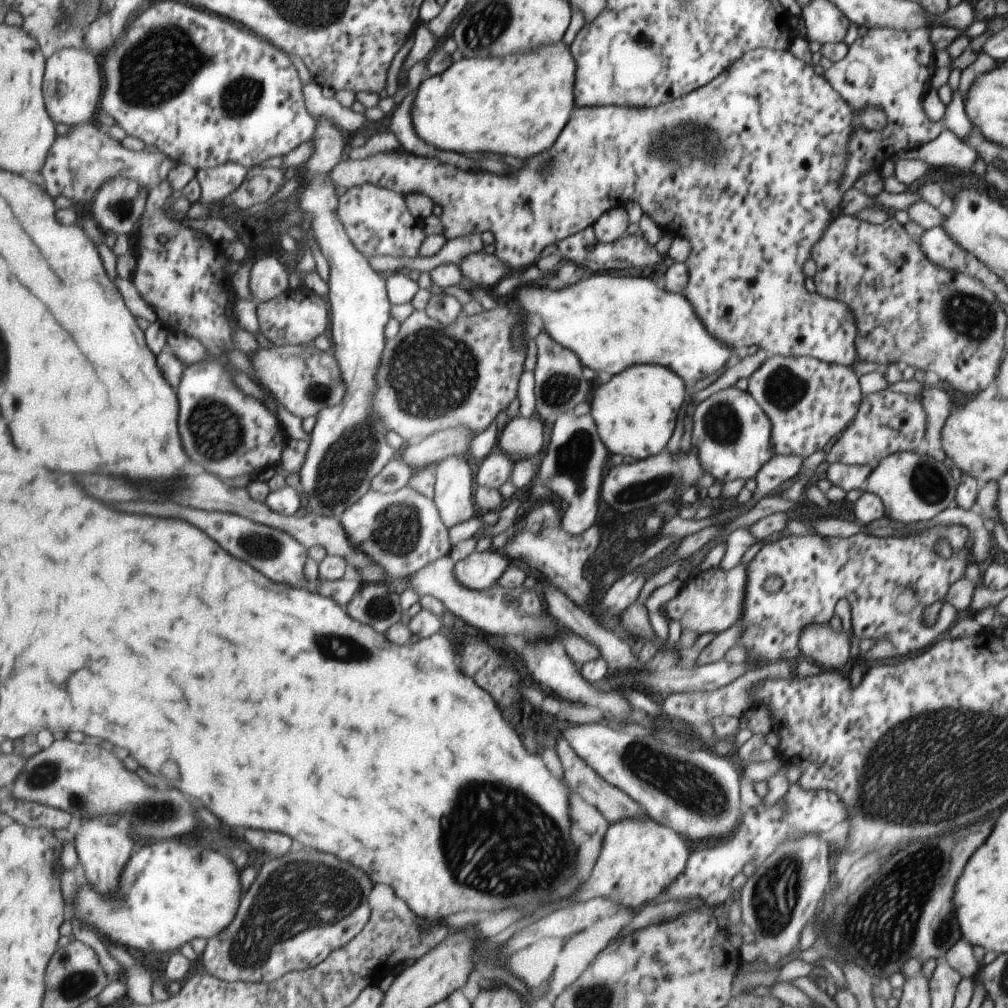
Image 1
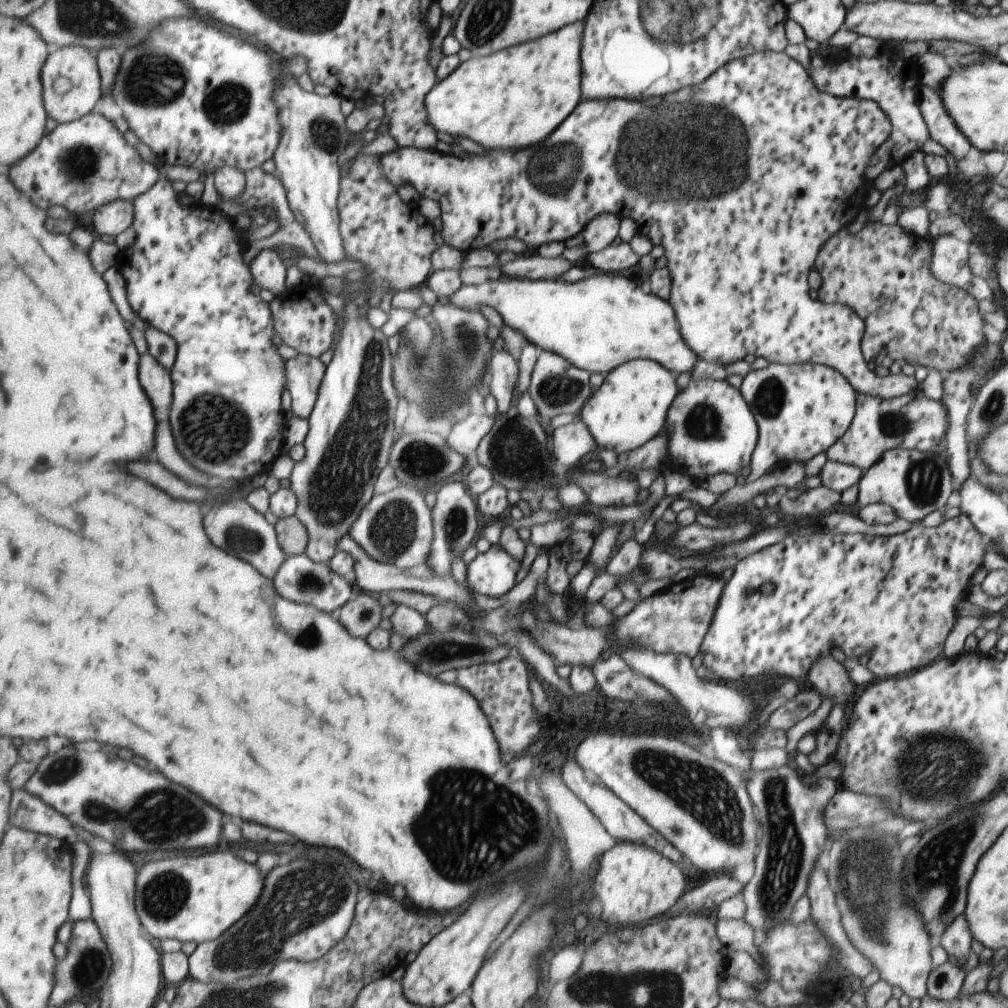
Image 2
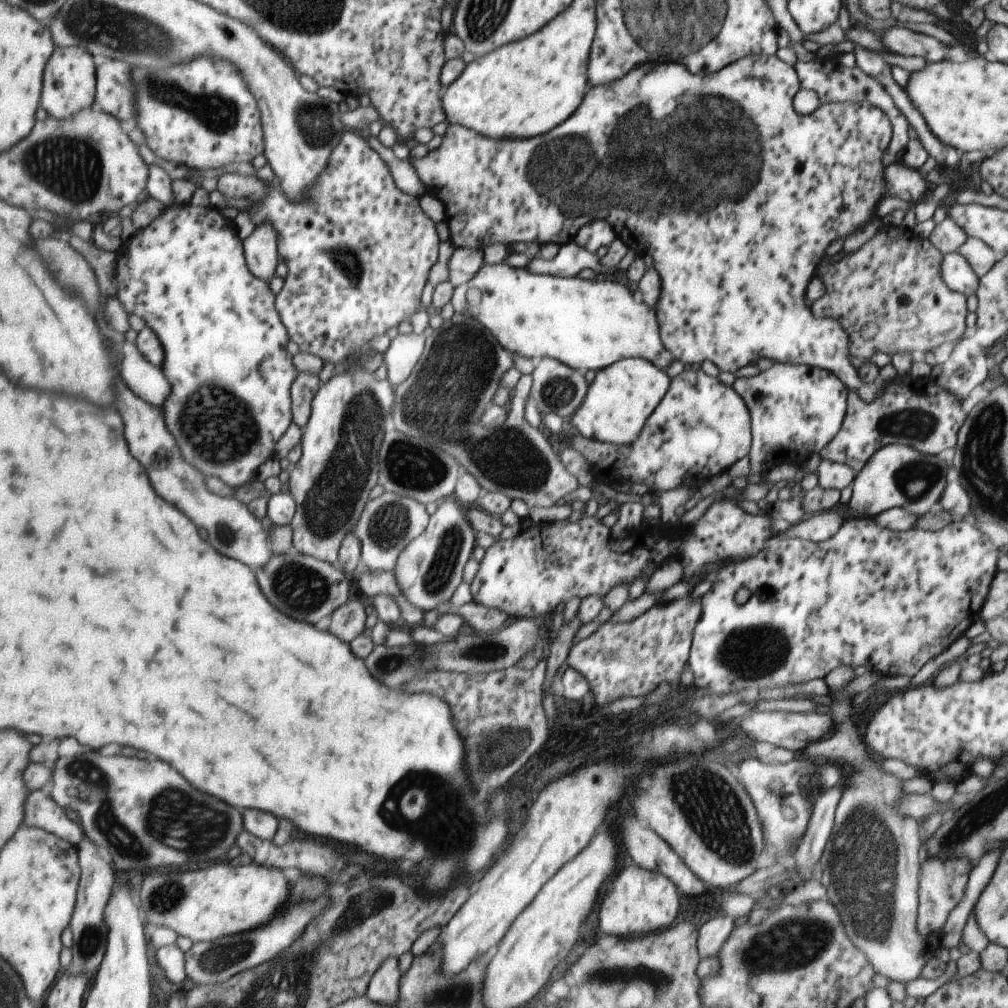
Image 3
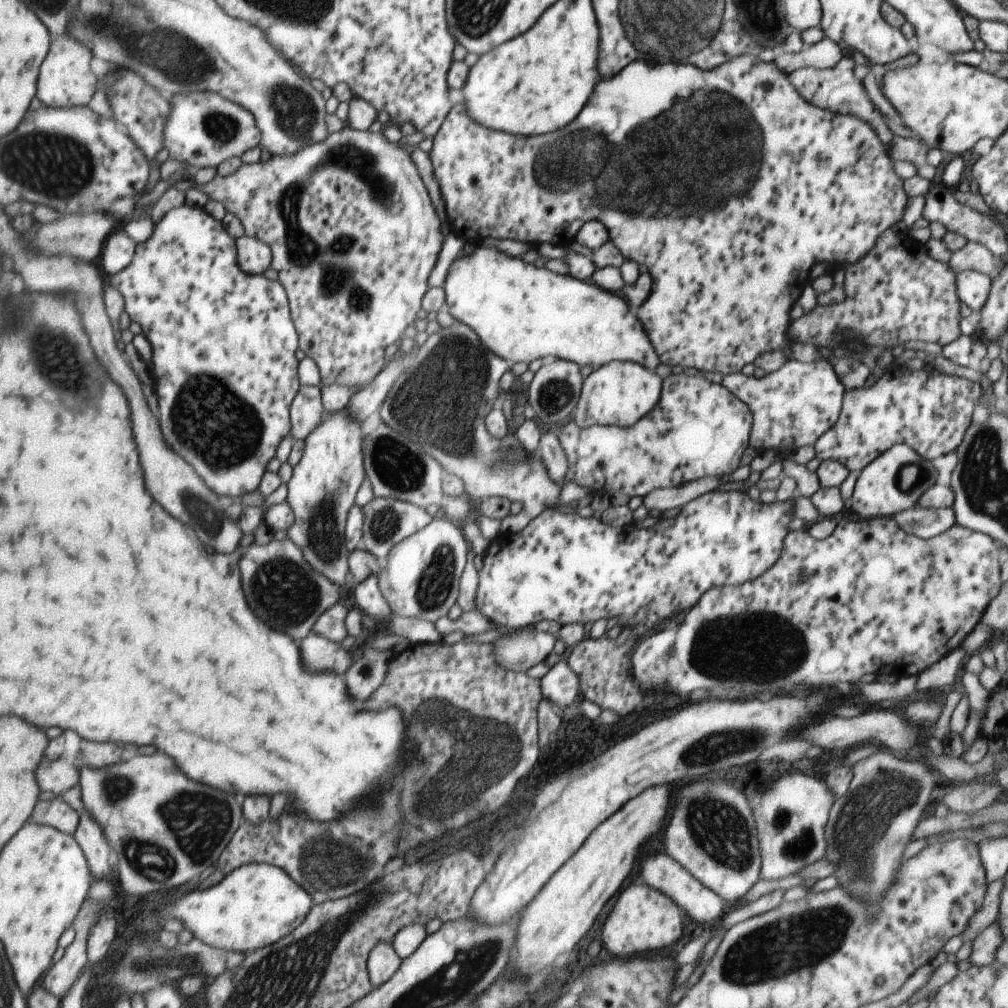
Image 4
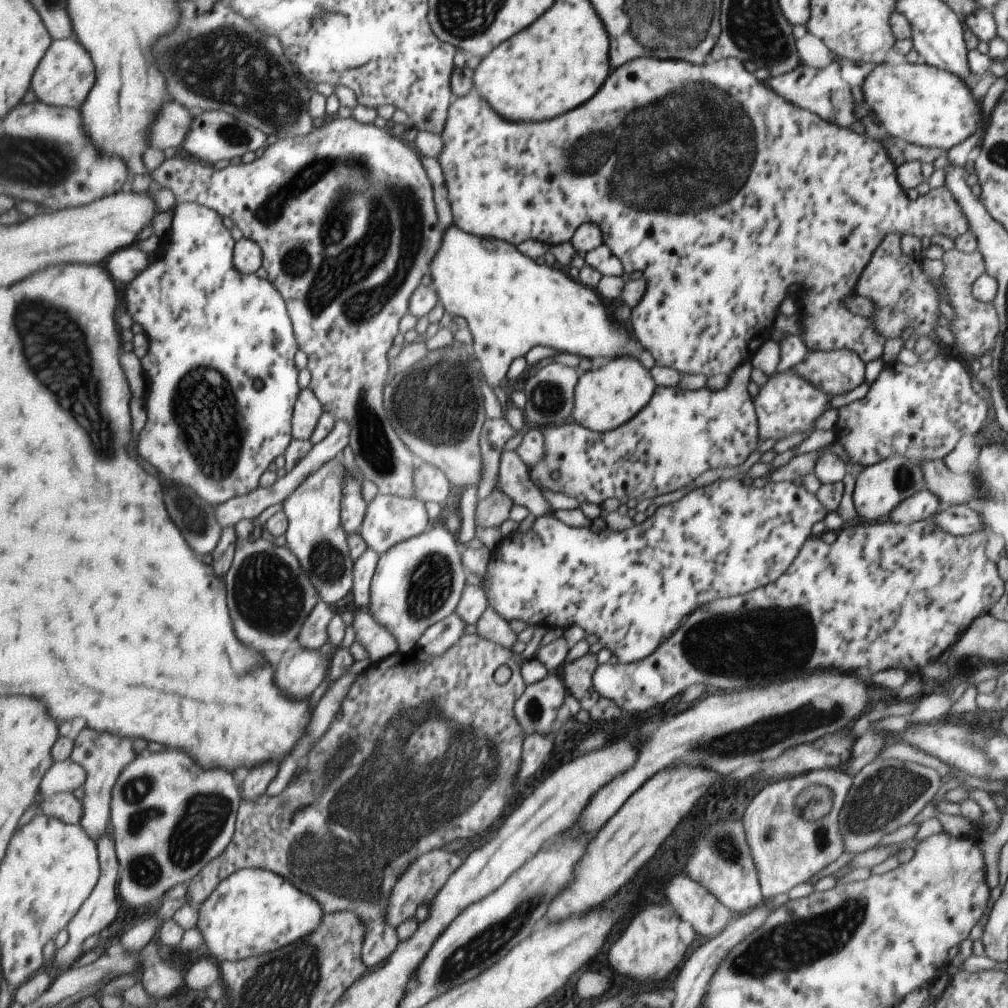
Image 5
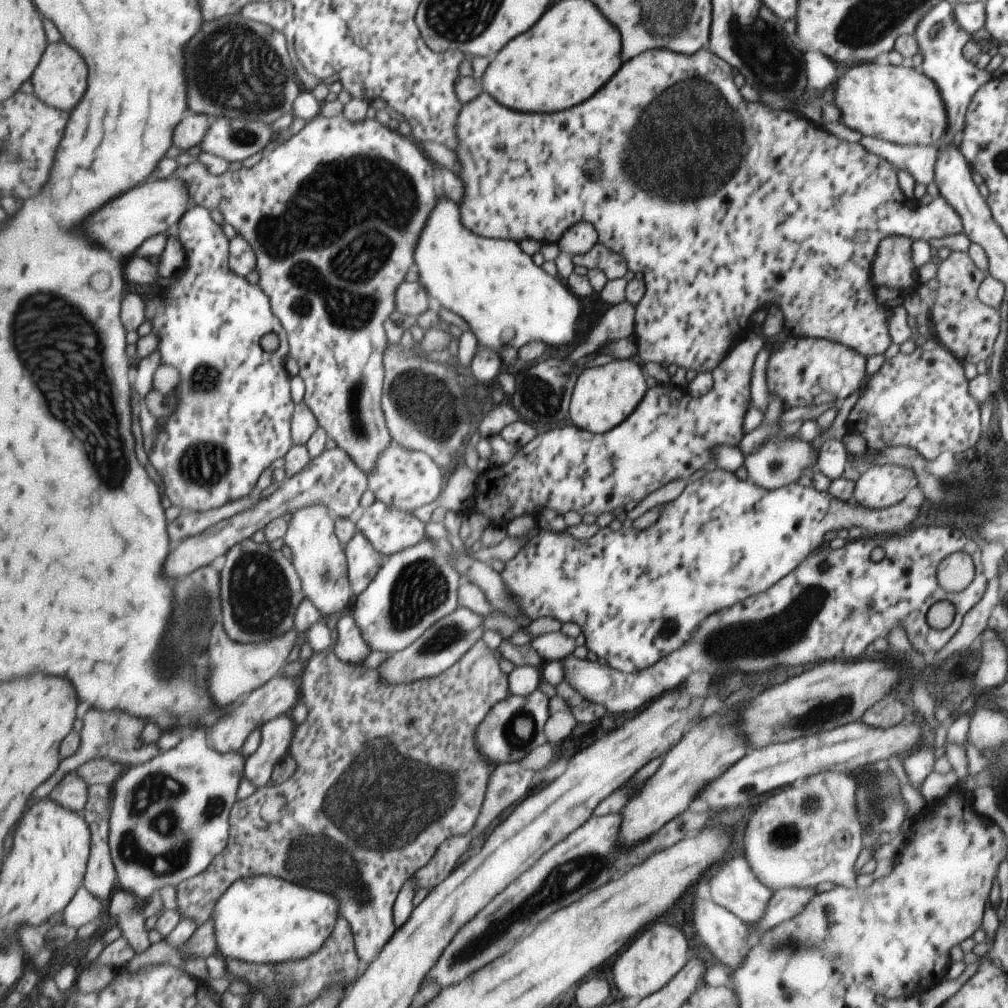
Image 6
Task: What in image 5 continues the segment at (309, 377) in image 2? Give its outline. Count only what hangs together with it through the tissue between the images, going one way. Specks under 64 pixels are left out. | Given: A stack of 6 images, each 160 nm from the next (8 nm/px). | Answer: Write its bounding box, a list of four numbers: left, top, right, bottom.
[292,389,324,441]

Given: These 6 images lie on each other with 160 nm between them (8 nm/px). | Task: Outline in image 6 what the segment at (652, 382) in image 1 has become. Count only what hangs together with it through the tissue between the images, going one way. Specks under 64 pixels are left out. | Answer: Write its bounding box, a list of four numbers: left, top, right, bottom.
[570,359,647,434]

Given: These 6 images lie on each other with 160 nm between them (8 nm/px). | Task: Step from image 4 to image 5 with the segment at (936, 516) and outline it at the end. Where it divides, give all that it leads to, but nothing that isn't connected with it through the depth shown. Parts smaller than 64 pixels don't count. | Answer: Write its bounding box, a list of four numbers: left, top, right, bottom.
[929,505,983,536]

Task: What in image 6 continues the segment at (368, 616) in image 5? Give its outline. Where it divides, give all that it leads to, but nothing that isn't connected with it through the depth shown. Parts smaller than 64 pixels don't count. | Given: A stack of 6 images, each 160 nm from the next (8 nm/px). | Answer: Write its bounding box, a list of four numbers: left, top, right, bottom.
[332,615,371,665]

